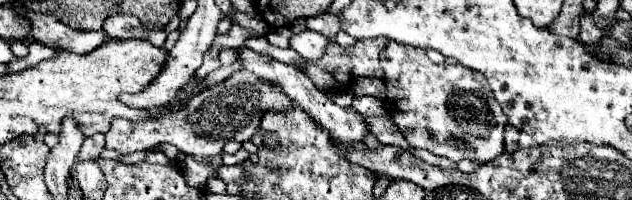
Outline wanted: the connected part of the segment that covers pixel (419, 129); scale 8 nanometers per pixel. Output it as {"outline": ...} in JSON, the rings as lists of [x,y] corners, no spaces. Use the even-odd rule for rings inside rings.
{"outline":[[[388,42],[386,50],[380,54],[382,68],[386,72],[386,112],[396,122],[404,138],[412,148],[426,148],[436,156],[446,156],[452,162],[472,160],[474,164],[486,164],[504,152],[504,126],[506,114],[502,112],[500,104],[496,102],[486,78],[480,76],[476,70],[462,68],[462,64],[434,64],[428,60],[422,48],[410,48],[406,44]]]}

